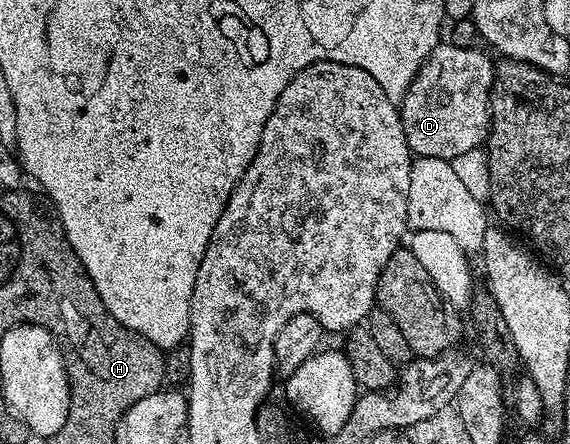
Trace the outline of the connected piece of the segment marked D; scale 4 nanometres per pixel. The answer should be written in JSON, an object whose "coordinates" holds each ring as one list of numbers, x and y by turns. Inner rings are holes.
{"coordinates":[[449,40,442,41,425,58,419,68,415,80,401,97,399,109,405,139,410,151,416,157,439,157,455,159,463,156,463,152,484,147,489,136,489,97,493,87,494,59,489,59,481,48,455,47]]}

